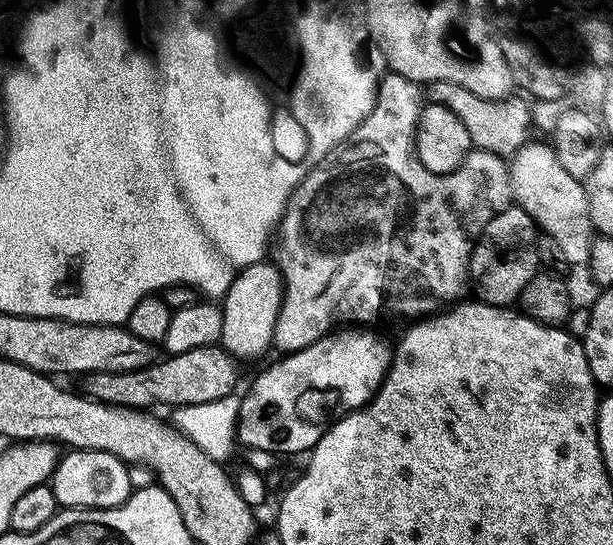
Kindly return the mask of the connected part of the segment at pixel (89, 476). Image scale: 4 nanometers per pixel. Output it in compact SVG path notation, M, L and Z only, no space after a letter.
M72 449L56 462L50 484L56 496L57 506L66 509L114 509L119 510L132 496L129 466L106 451Z

